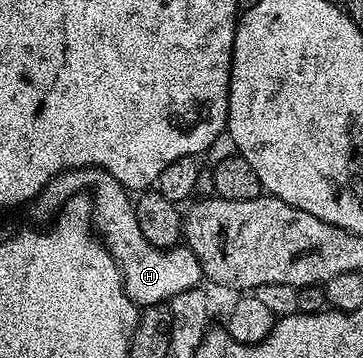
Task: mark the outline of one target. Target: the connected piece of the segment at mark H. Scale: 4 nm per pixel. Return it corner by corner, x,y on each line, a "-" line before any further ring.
86,168
83,170
64,170
55,176
36,199
43,213
53,216
70,198
85,192
90,186
91,193
91,225
99,235
102,244
109,249
109,254
115,264
121,269
121,279
125,285
127,296
138,307
168,303
169,299
179,296
179,292
196,290
202,285
203,275
201,265
188,246
178,244
162,248
151,244
147,236
139,228
137,208
130,191
119,184
106,170
100,168

